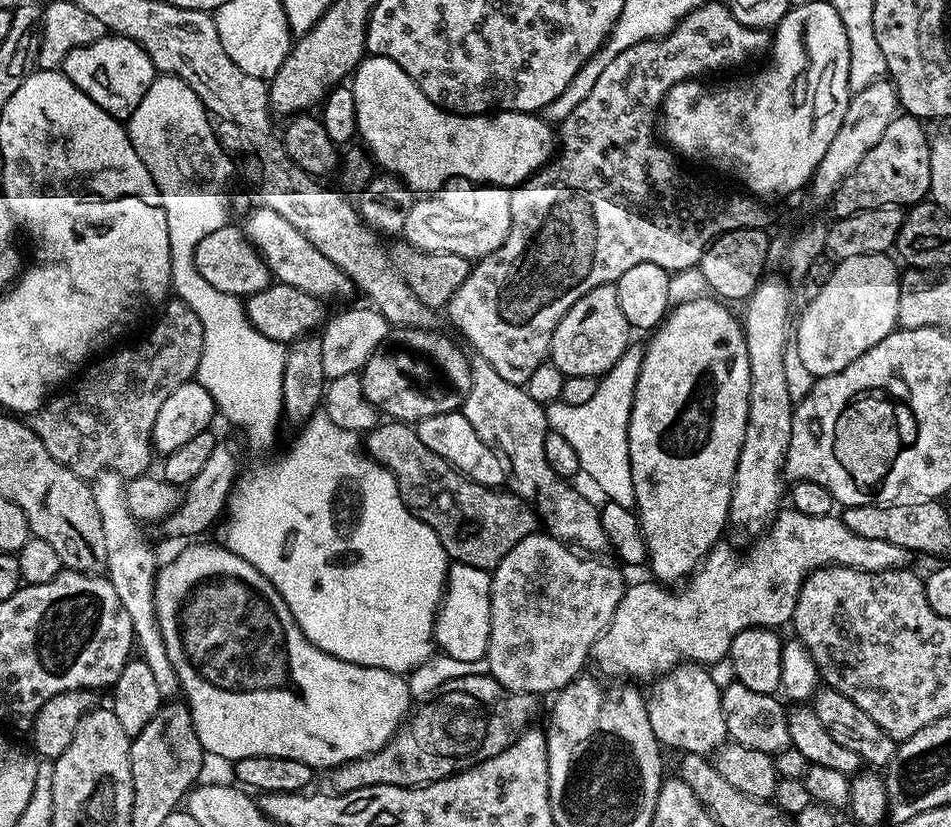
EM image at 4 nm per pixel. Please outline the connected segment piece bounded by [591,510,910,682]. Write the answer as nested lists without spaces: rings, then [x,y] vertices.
[[[781,510],[753,544],[756,545],[745,556],[739,556],[727,542],[717,544],[687,583],[680,586],[685,588],[673,590],[651,579],[641,584],[629,583],[610,626],[592,647],[594,664],[596,660],[608,676],[628,675],[633,676],[628,677],[633,681],[649,682],[685,662],[713,666],[727,657],[734,638],[742,630],[776,630],[781,627],[779,624],[787,625],[798,594],[814,570],[841,564],[843,568],[881,572],[907,568],[910,564],[910,553],[902,546],[882,542],[882,538],[861,538],[835,515],[810,518],[807,514]]]

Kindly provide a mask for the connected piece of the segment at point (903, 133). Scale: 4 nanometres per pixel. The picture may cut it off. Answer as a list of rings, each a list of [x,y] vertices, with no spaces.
[[[897,114],[894,122],[886,126],[886,134],[866,151],[854,169],[837,188],[832,208],[837,217],[849,216],[861,208],[886,208],[919,204],[930,193],[930,136],[924,133],[925,125],[915,116]]]

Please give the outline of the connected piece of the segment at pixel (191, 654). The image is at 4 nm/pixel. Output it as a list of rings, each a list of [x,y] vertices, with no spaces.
[[[204,542],[189,543],[174,562],[163,565],[157,571],[156,583],[153,586],[153,605],[156,608],[156,620],[161,630],[162,642],[165,643],[174,674],[177,675],[179,691],[188,705],[194,722],[194,730],[198,734],[198,742],[202,742],[205,753],[209,757],[221,756],[222,759],[228,760],[227,762],[255,756],[294,758],[298,762],[306,762],[306,766],[314,770],[320,770],[320,768],[331,770],[337,768],[339,764],[368,756],[371,752],[377,752],[382,746],[386,746],[388,739],[400,729],[401,724],[409,715],[410,705],[414,700],[412,693],[408,691],[407,679],[390,670],[358,666],[354,662],[346,662],[342,658],[334,658],[326,654],[318,646],[311,644],[306,634],[302,634],[282,594],[278,594],[275,586],[257,568],[250,566],[246,558],[238,558],[238,554],[234,554],[227,546],[220,545],[219,548],[216,544],[200,543]]]

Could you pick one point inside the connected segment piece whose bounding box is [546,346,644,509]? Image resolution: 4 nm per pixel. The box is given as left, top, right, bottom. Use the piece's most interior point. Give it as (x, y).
(598, 430)

